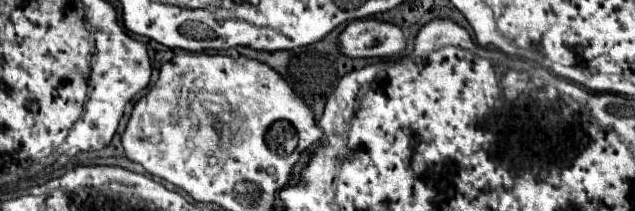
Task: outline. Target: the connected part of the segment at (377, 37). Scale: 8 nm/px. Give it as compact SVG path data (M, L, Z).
M378 20L350 22L338 36L338 50L348 58L390 58L404 50L404 32Z

